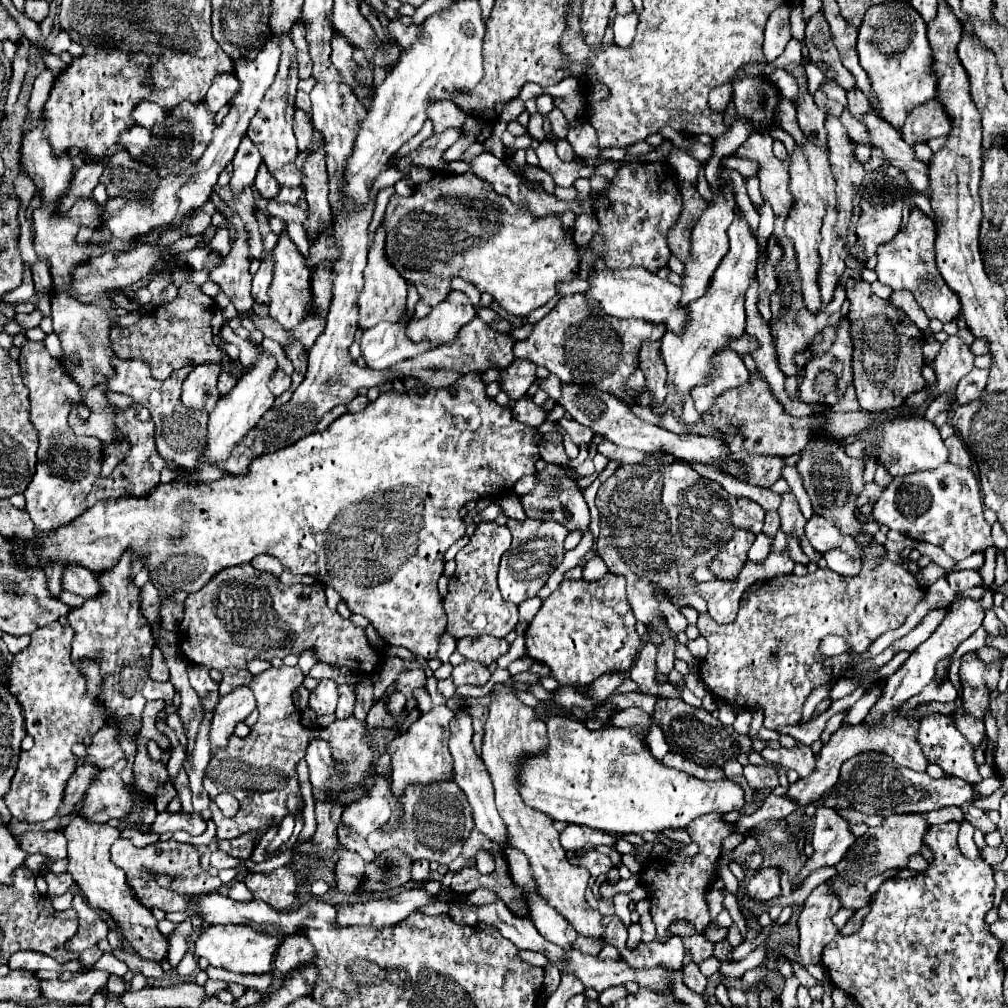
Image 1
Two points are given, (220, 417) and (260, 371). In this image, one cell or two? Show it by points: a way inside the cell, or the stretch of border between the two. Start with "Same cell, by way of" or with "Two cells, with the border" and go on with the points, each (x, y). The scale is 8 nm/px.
Same cell, by way of (244, 396)

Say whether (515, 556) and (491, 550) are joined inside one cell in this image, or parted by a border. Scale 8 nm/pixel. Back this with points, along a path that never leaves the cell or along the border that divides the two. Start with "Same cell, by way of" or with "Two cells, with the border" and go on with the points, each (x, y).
Two cells, with the border (506, 527), (512, 534), (512, 542), (510, 548), (502, 555), (497, 574), (497, 584), (502, 597), (506, 601), (518, 605)

